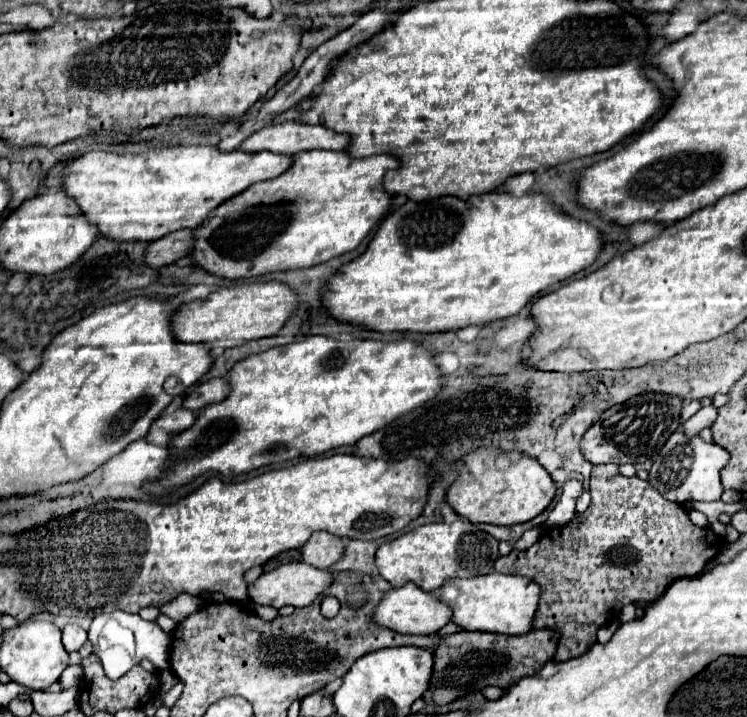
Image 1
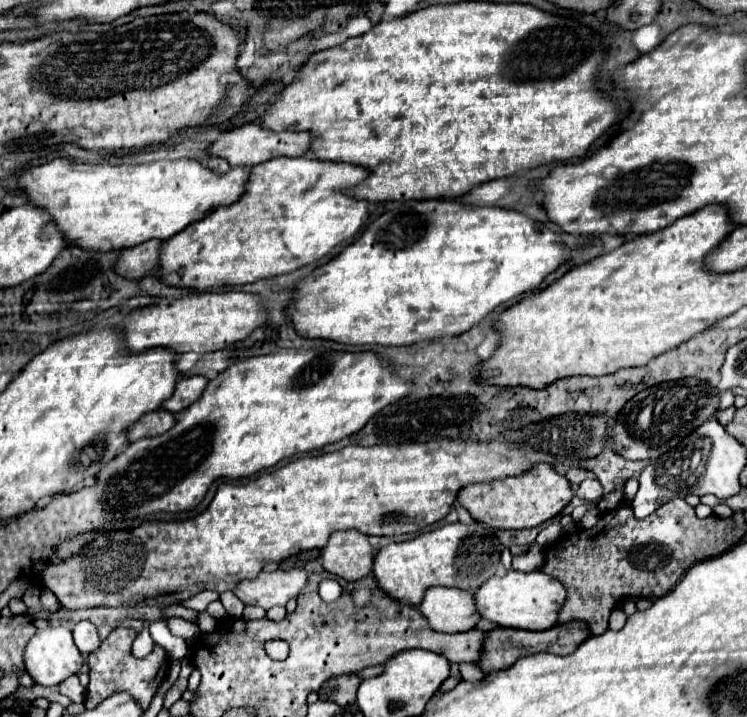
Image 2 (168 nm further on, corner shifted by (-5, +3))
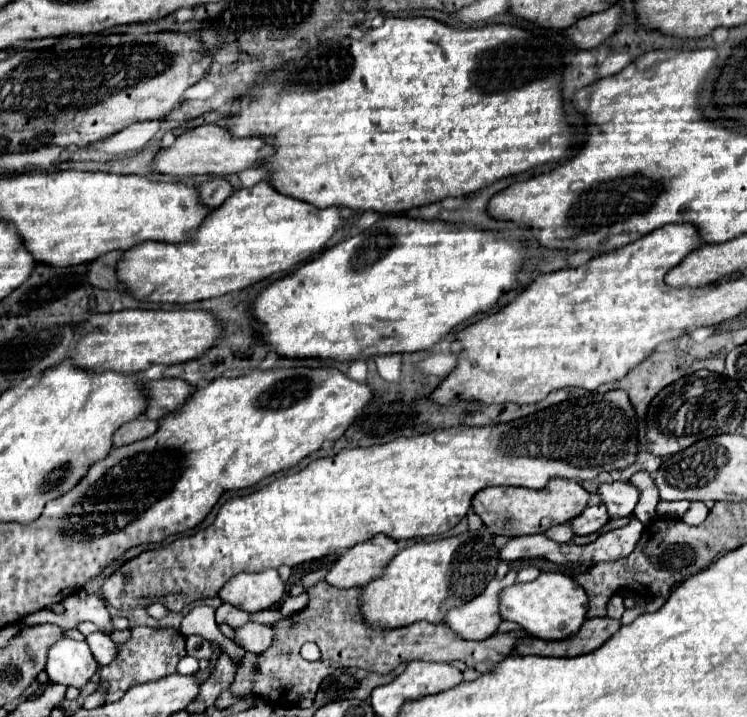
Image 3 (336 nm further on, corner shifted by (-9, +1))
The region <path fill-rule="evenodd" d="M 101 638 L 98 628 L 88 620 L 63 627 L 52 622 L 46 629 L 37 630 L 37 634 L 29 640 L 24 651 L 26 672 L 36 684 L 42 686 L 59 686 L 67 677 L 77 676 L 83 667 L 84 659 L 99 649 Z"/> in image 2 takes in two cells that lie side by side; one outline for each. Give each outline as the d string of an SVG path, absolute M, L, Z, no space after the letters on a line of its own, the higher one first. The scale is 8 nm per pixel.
M88 620L79 621L79 623L71 625L71 628L74 643L85 659L99 649L102 640L98 634L98 628L93 623Z
M52 622L46 629L37 630L37 634L29 640L24 651L26 672L36 684L42 686L59 686L67 677L77 676L83 667L84 655L74 643L71 625L55 625Z

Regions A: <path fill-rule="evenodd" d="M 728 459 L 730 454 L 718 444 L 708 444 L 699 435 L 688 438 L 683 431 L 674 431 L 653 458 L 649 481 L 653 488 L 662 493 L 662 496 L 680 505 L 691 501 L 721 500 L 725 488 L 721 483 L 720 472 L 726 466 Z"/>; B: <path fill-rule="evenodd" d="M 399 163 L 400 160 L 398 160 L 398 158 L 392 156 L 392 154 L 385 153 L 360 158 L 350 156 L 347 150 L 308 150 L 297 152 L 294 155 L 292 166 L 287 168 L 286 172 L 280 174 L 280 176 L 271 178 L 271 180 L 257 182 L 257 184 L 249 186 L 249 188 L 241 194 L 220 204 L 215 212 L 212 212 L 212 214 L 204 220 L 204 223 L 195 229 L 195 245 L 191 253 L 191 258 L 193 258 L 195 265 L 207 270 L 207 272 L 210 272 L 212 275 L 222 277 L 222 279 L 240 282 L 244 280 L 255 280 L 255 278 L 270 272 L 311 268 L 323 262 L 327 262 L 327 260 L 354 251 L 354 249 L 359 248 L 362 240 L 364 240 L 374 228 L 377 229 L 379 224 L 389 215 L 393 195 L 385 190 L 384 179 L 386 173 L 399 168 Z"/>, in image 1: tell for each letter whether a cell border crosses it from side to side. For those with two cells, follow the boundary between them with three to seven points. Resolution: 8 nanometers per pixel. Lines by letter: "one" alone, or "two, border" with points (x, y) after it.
A: one
B: one

